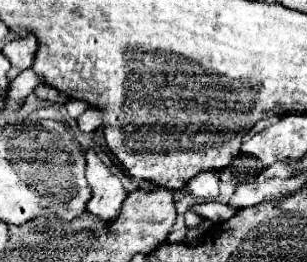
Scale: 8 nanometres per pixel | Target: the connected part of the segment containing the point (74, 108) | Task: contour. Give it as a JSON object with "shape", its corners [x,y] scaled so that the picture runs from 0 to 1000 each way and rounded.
{"shape":[[[231,378],[218,389],[215,412],[221,435],[248,454],[254,443],[274,431],[290,412],[290,405],[270,385]]]}

